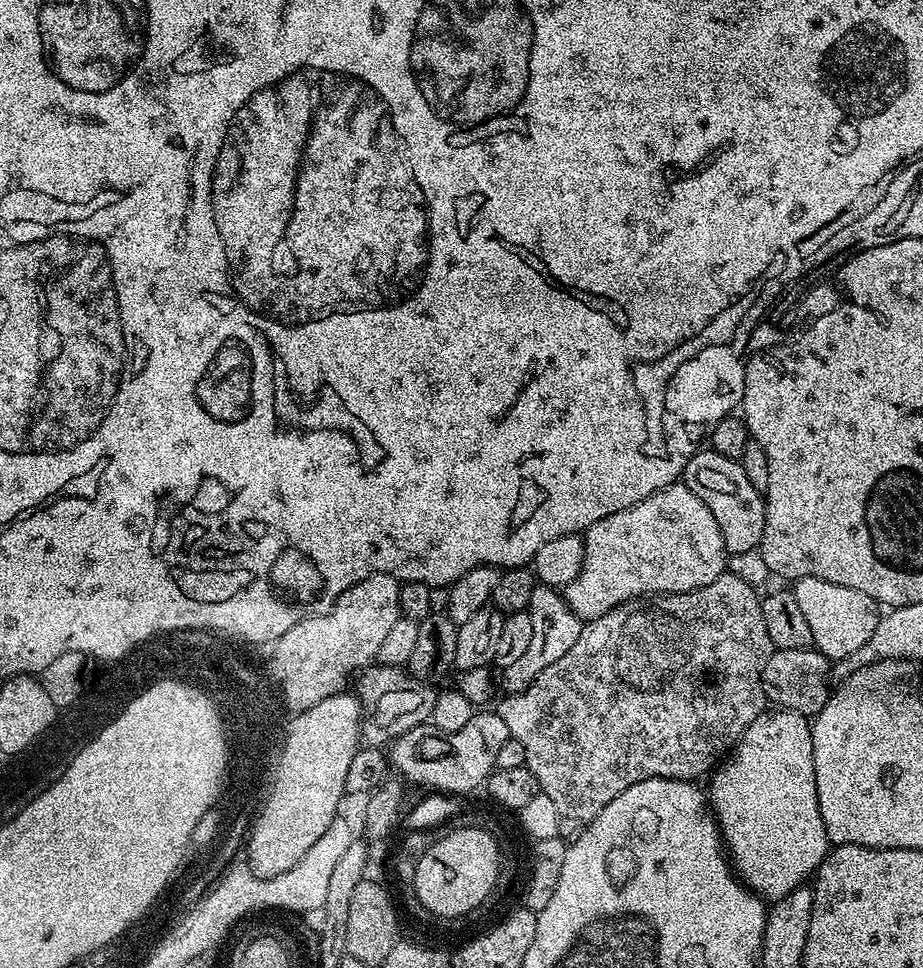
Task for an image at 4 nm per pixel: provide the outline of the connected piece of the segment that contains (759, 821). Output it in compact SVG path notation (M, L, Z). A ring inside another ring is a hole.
M789 708L764 711L754 718L754 722L750 722L727 759L711 773L710 779L712 785L706 788L710 811L720 827L726 856L735 875L768 902L778 901L790 894L790 890L807 885L830 851L830 841L818 806L809 717L791 712Z

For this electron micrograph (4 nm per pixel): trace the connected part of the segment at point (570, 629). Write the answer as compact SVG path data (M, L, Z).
M541 582L537 583L534 594L530 594L526 611L530 614L530 623L534 631L530 637L530 647L512 665L502 669L502 688L508 694L526 690L536 681L538 674L546 670L546 666L558 662L558 658L562 658L562 654L566 654L566 650L570 650L570 646L578 642L578 634L582 627L581 620L569 610L563 595L555 587L548 587Z

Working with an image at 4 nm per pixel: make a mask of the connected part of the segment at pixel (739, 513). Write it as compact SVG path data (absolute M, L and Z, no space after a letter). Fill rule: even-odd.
M711 450L698 451L684 467L682 483L710 506L710 514L714 514L714 522L718 522L718 530L722 532L725 553L742 554L759 549L766 522L765 497L754 490L739 460L731 460Z

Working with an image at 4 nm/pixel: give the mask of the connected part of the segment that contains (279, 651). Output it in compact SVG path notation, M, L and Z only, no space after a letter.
M370 574L370 578L345 590L330 611L321 616L306 618L298 622L298 626L290 626L290 630L286 630L286 634L282 634L282 638L278 638L271 645L270 652L275 657L273 672L280 677L287 693L282 699L285 705L292 707L296 714L303 714L308 706L331 696L341 695L347 689L344 687L347 686L348 679L350 684L357 673L375 661L378 646L382 646L386 633L392 629L394 622L401 618L400 586L401 581L395 580L390 574Z

